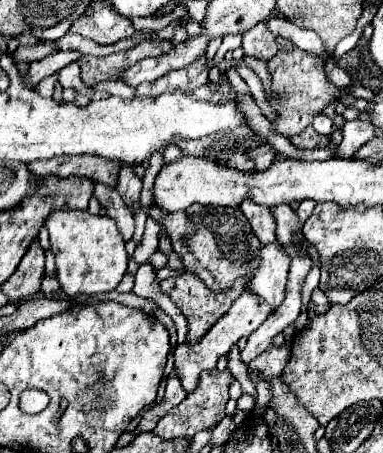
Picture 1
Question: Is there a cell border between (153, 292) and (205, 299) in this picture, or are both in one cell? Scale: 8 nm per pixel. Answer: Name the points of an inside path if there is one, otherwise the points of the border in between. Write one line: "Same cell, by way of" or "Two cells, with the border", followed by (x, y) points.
Two cells, with the border (160, 281), (160, 289), (169, 295), (169, 298), (179, 307), (183, 316), (187, 319), (185, 343)

